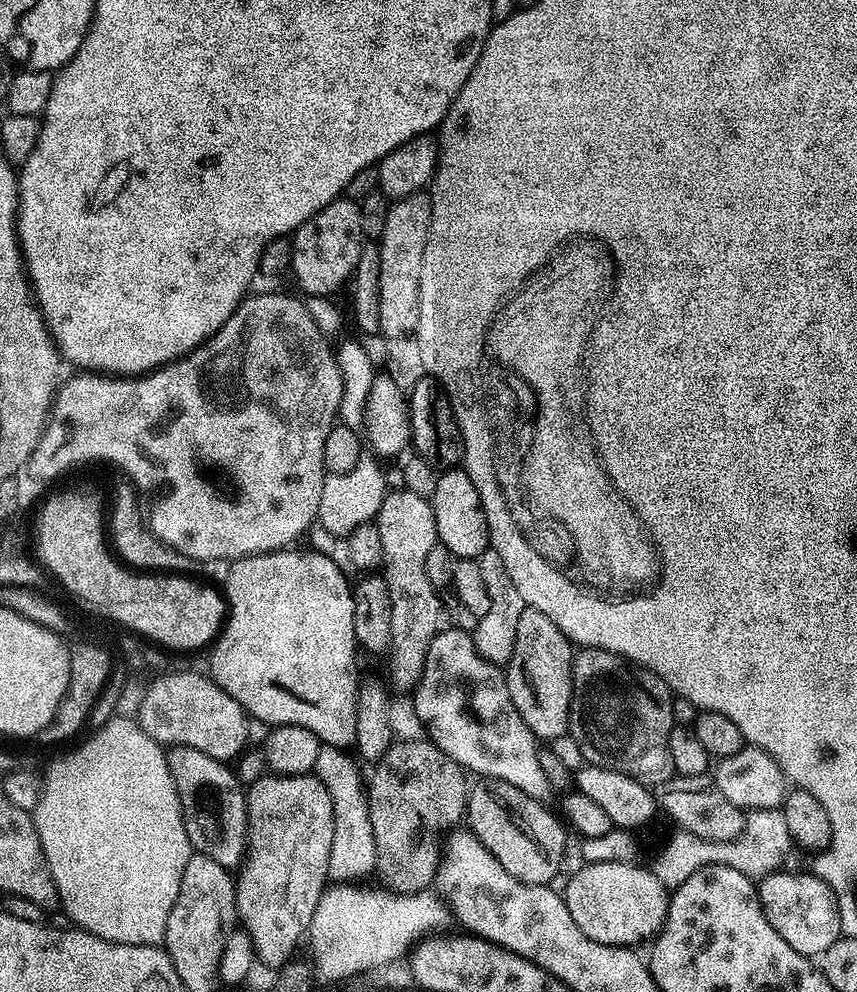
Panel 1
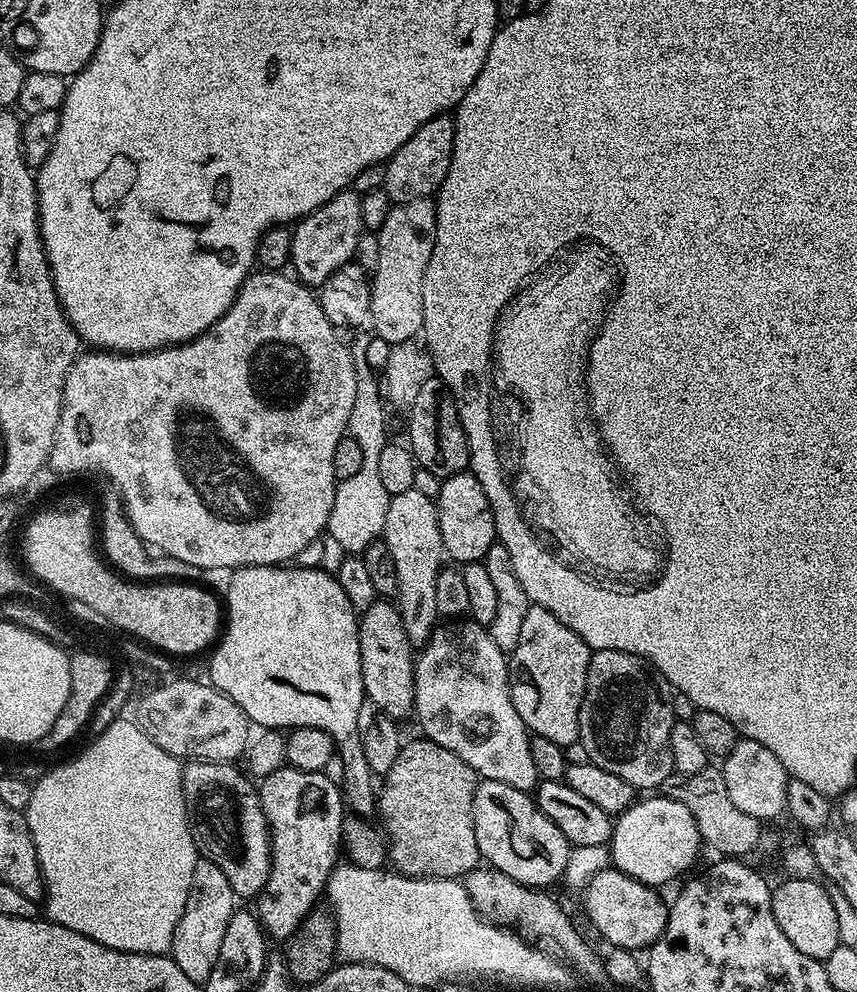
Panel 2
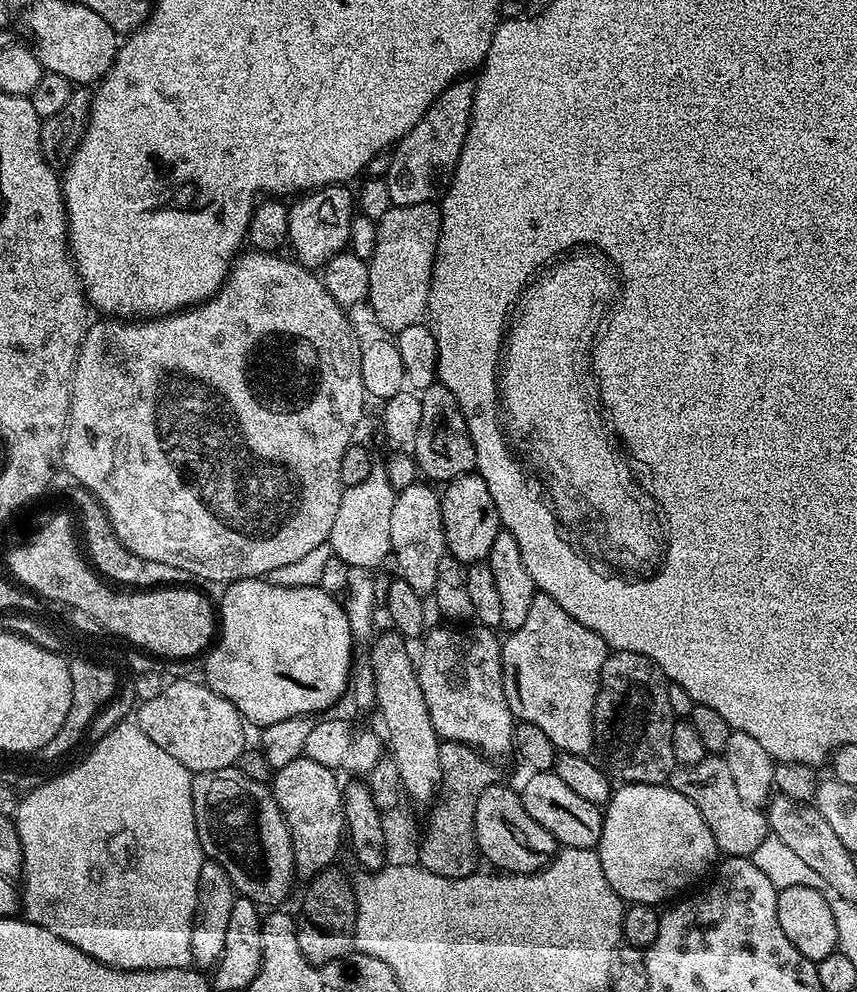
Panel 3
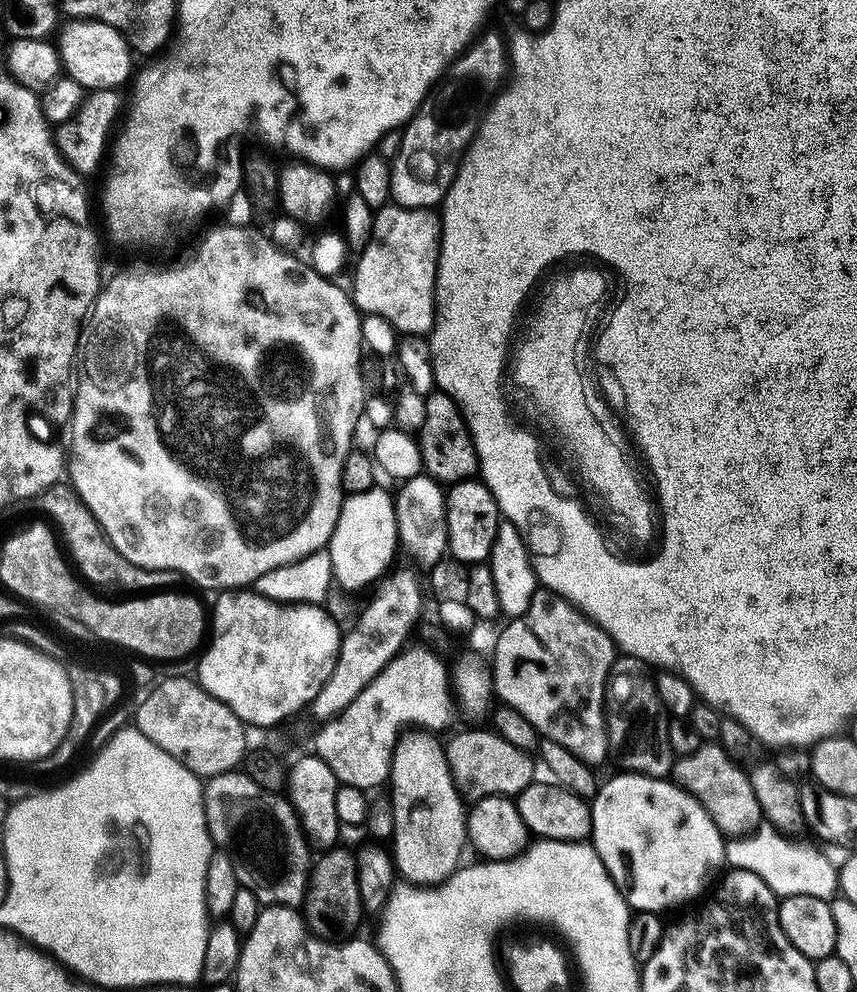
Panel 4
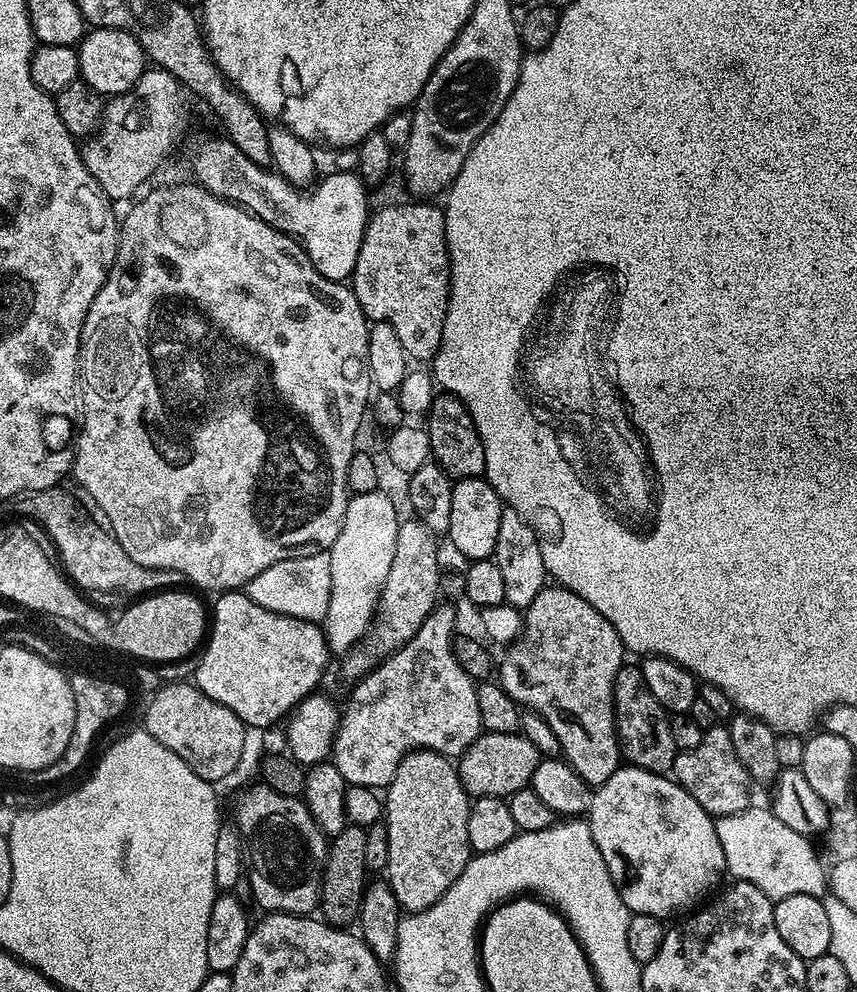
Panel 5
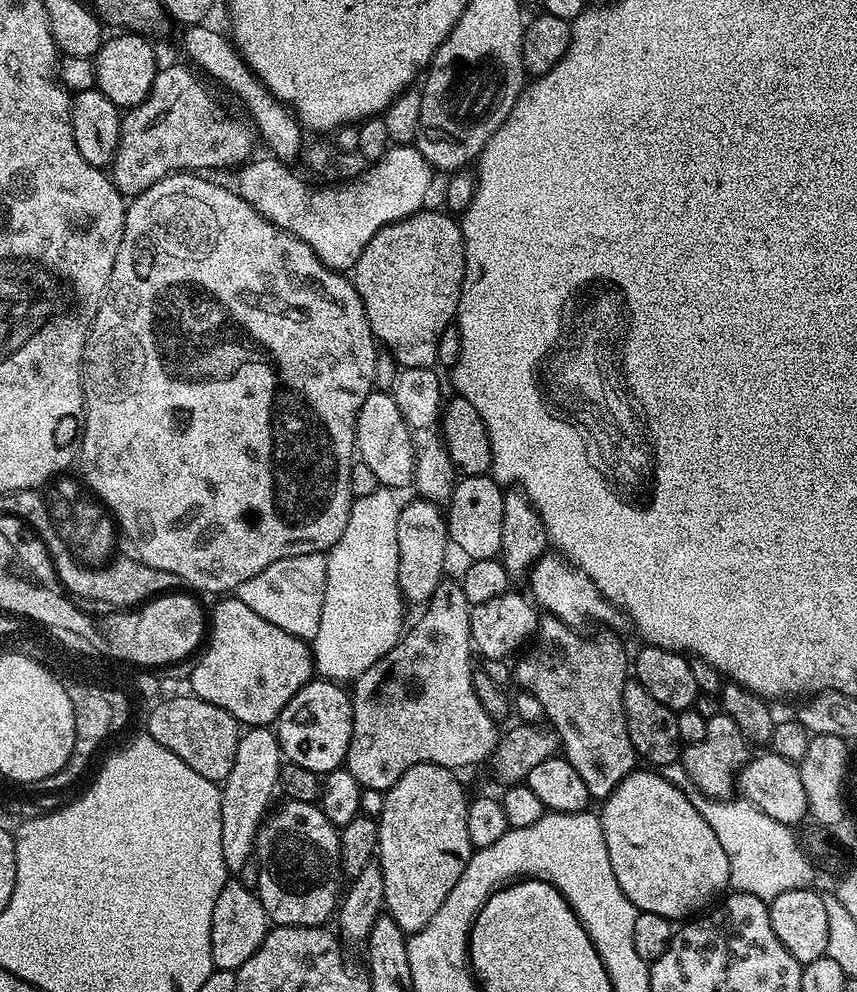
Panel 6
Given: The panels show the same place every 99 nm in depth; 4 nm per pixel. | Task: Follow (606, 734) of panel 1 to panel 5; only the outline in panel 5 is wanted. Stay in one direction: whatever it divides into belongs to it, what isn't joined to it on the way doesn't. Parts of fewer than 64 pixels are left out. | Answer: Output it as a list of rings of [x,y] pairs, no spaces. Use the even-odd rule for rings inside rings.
[[[625,663],[618,670],[612,705],[616,711],[616,737],[621,757],[629,765],[642,770],[671,773],[678,749],[674,734],[670,734],[670,713],[661,706],[658,698],[654,698],[654,694],[650,694],[650,686],[646,686],[646,678],[642,678],[642,670],[635,663]]]

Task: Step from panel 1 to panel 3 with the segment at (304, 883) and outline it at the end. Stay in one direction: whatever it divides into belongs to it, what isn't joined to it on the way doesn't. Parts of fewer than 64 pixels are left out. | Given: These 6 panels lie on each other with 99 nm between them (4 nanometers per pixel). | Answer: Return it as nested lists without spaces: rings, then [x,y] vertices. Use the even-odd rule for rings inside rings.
[[[299,758],[290,762],[289,765],[275,769],[270,780],[270,791],[276,800],[276,805],[282,810],[284,821],[288,823],[292,849],[294,850],[294,862],[296,871],[301,877],[311,878],[329,867],[340,848],[340,840],[346,836],[346,817],[344,814],[344,798],[342,795],[342,784],[336,781],[337,773],[333,769],[322,766],[318,762],[307,758]]]

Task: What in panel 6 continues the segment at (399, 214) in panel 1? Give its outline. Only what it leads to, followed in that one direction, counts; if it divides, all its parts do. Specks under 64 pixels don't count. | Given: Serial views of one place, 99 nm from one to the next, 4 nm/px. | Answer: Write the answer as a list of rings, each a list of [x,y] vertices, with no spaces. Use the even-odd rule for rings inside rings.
[[[421,210],[412,216],[387,224],[370,242],[358,258],[350,279],[356,285],[356,292],[366,310],[372,335],[386,346],[401,369],[412,367],[431,368],[436,364],[440,352],[440,335],[453,327],[460,291],[464,281],[464,235],[459,223],[451,220],[449,213]]]

